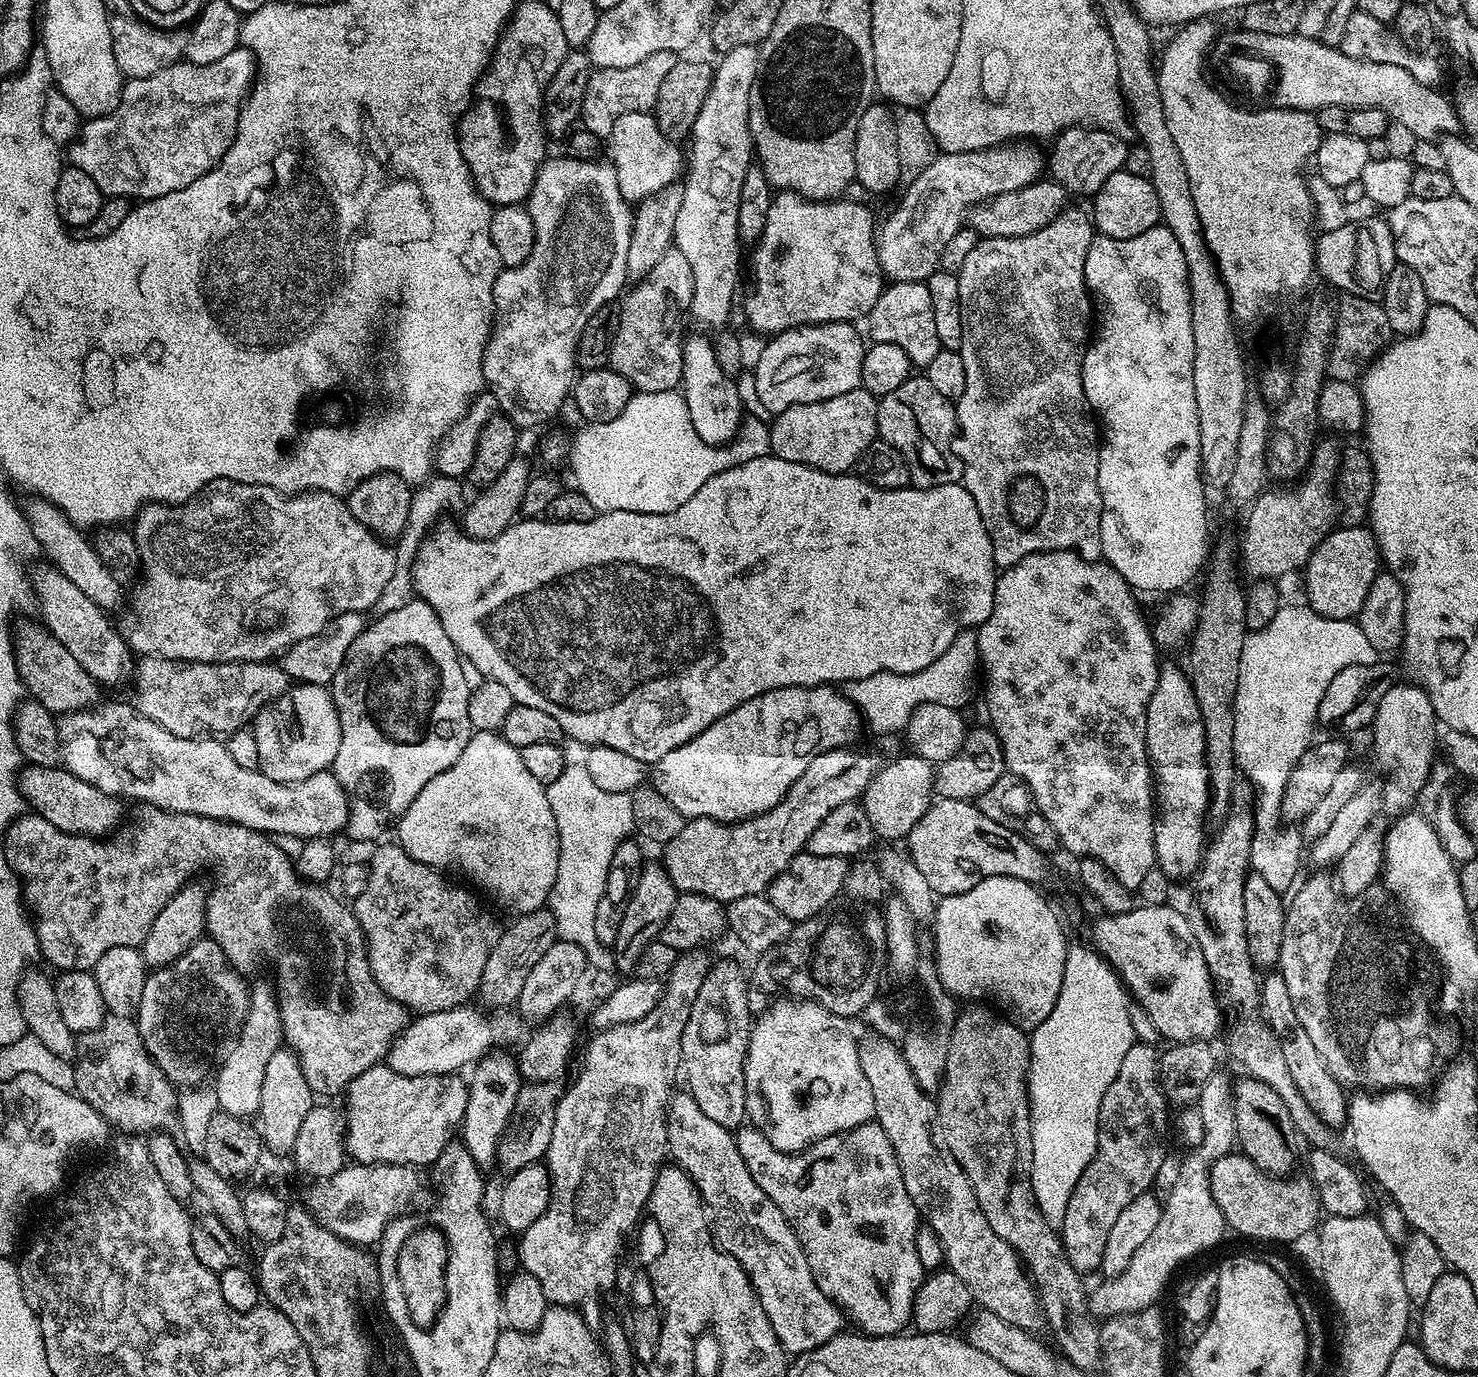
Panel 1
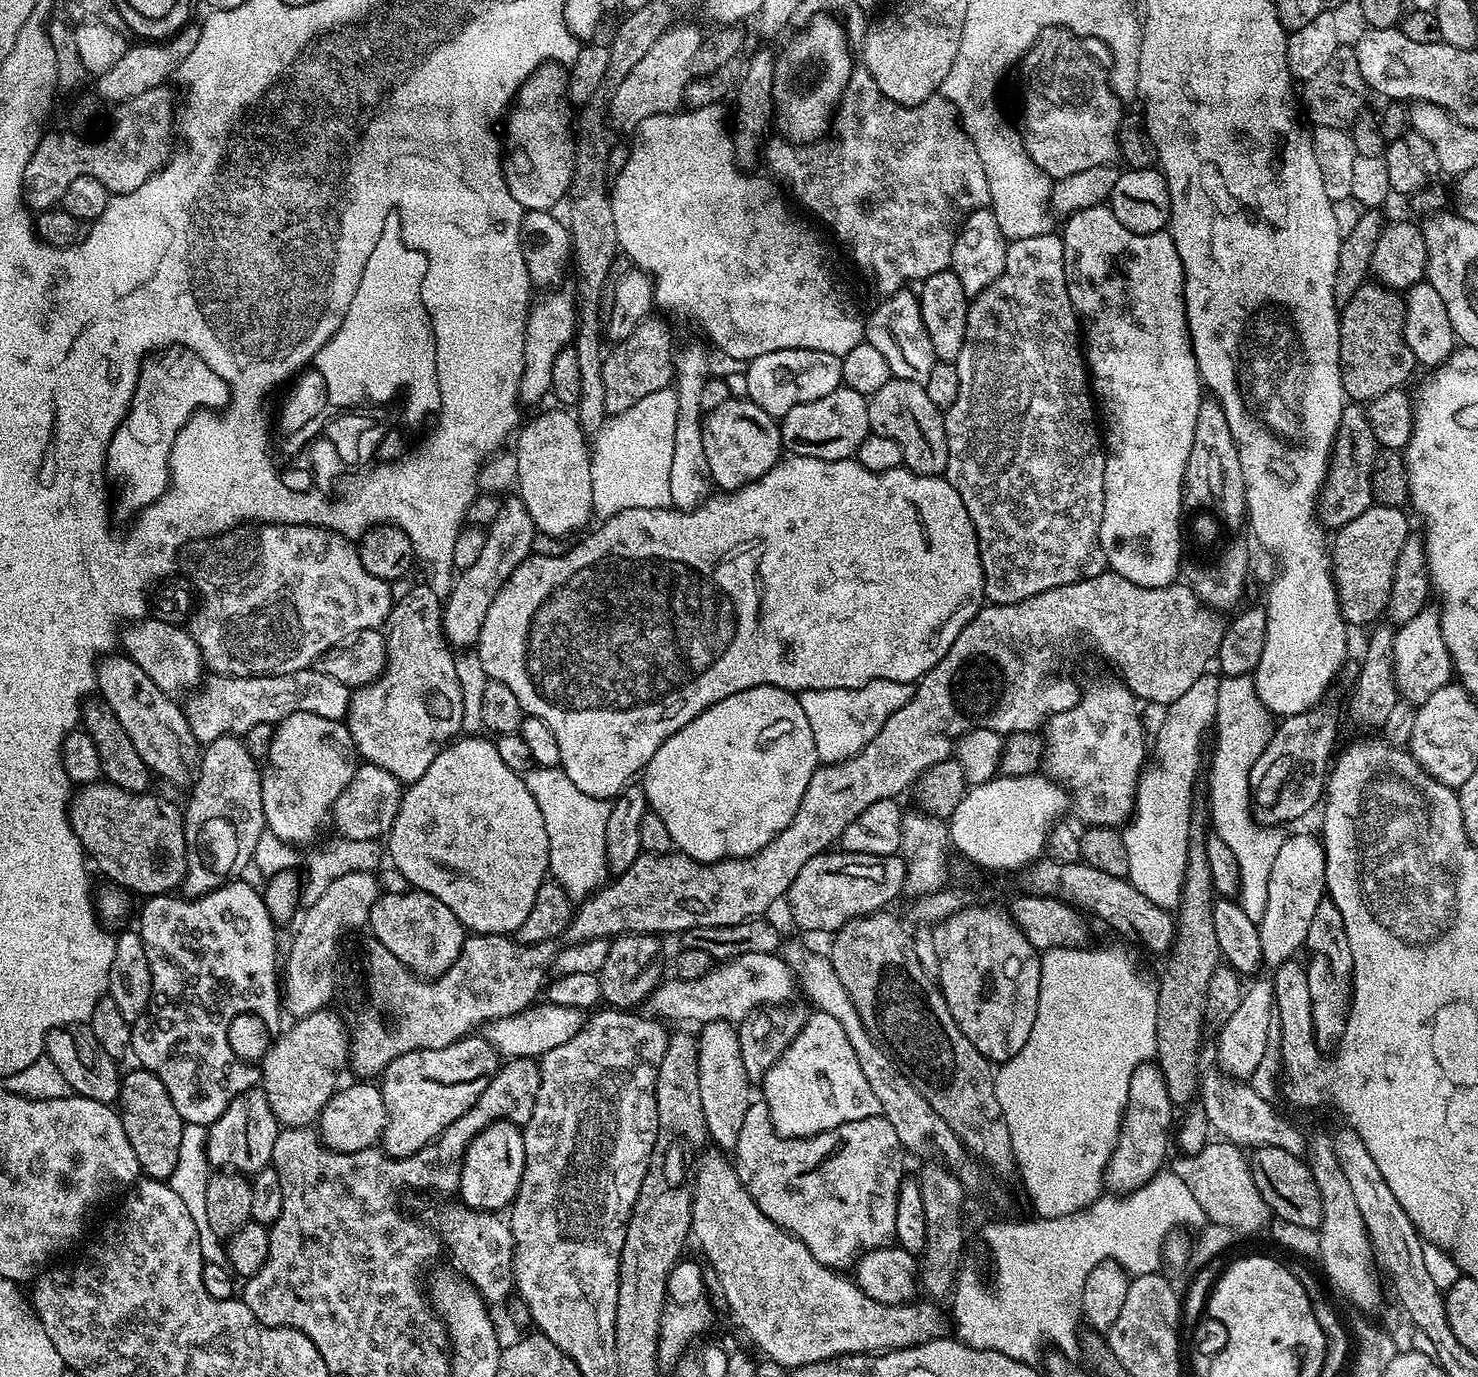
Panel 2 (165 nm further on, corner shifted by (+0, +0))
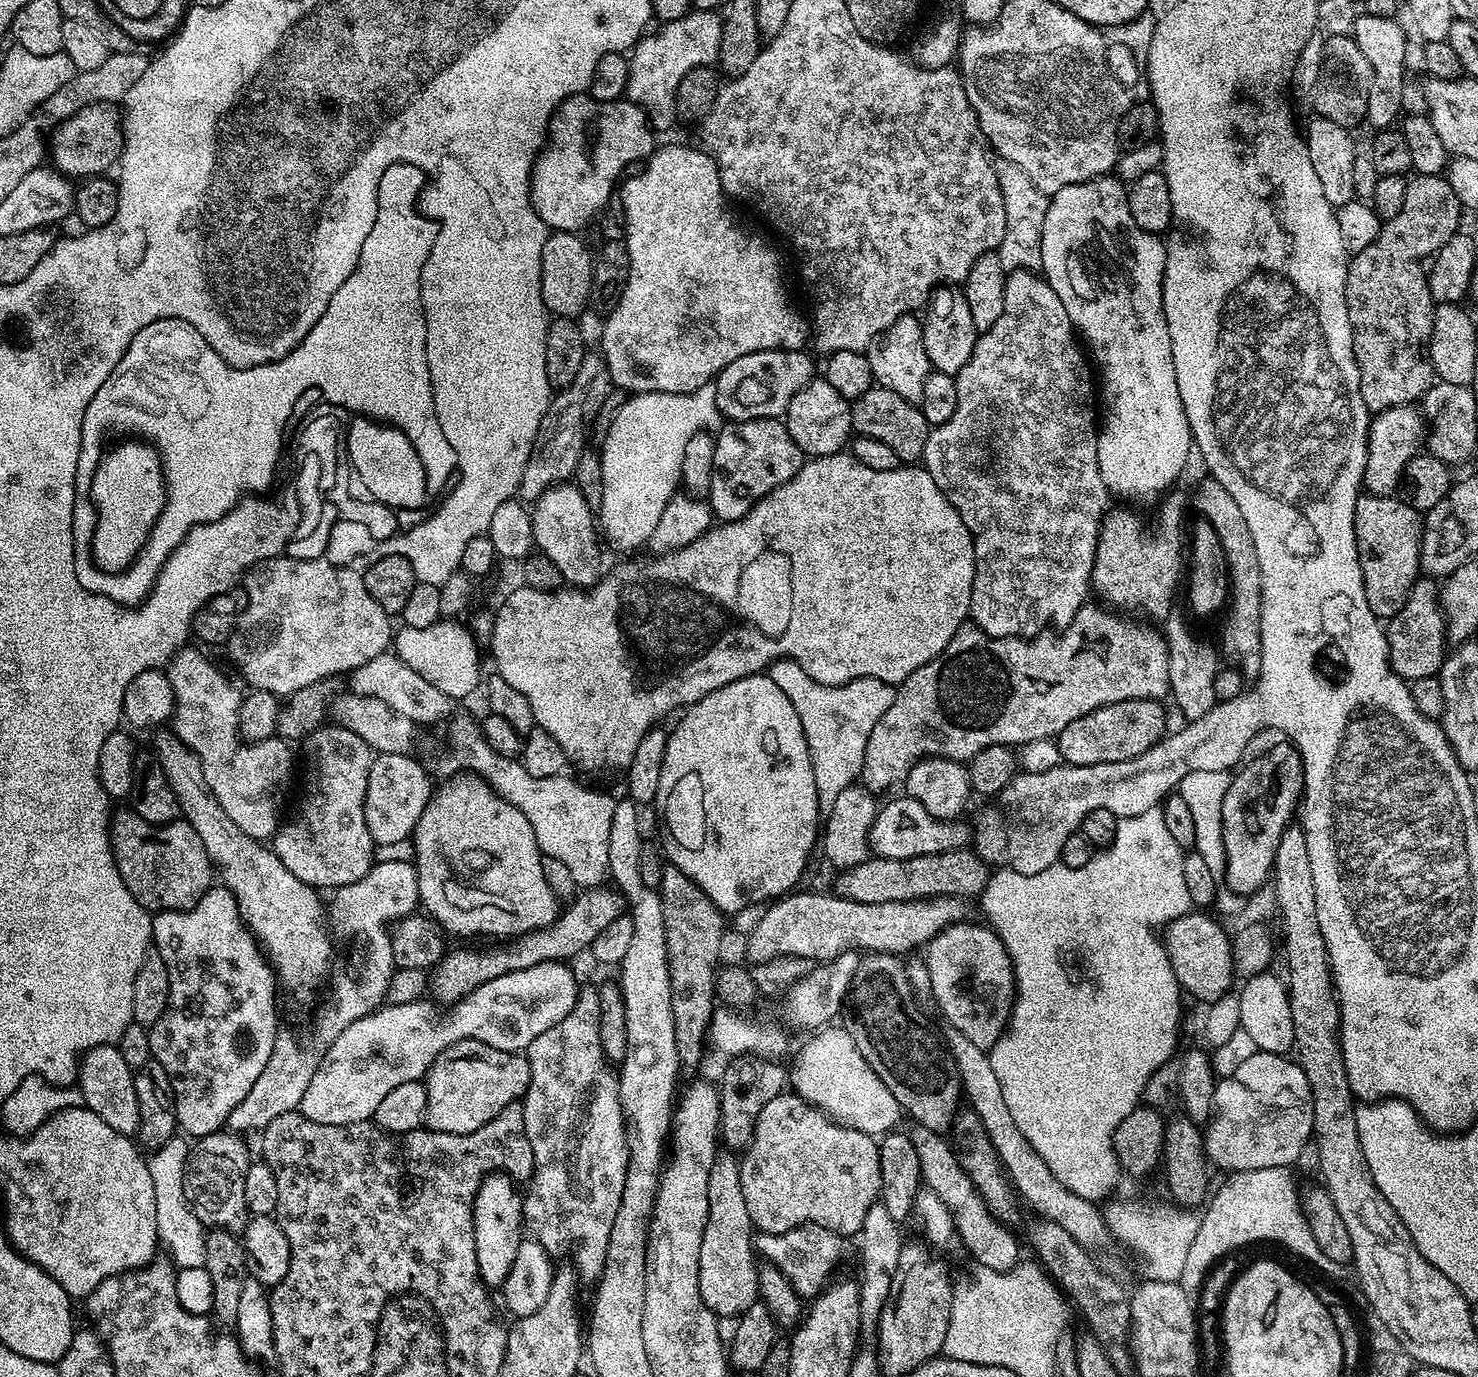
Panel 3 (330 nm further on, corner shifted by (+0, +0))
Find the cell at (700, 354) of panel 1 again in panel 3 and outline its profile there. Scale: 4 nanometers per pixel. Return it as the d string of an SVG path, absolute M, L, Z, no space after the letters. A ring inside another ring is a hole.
M779 419L741 420L725 423L720 433L715 433L716 449L714 450L712 481L706 499L711 507L713 517L720 522L741 520L763 496L782 486L800 469L802 453L800 447L790 438L787 427Z

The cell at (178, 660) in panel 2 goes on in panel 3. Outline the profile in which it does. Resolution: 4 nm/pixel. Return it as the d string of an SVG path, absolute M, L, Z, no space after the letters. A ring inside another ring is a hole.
M185 646L168 661L166 665L166 675L170 682L170 686L173 688L173 698L175 700L175 713L174 713L174 731L180 740L186 745L191 752L200 759L200 765L202 766L202 774L206 774L206 782L210 786L212 791L212 796L218 798L218 806L222 806L222 810L226 810L226 814L230 814L230 822L234 822L234 826L238 826L238 830L242 830L250 838L259 840L261 842L268 842L275 837L278 831L278 823L276 824L276 796L272 793L272 788L284 788L288 784L288 775L292 772L292 752L290 749L289 741L283 738L273 738L267 743L256 742L251 746L244 746L248 748L240 748L242 745L242 737L240 734L240 701L242 699L241 693L236 693L235 688L232 686L231 682L227 680L226 677L220 673L220 668L207 656L204 651L199 647L192 648L193 646Z

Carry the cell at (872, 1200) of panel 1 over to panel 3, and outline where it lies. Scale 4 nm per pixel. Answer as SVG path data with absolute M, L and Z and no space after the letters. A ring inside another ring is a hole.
M785 1090L778 1098L766 1102L756 1119L746 1155L740 1165L742 1194L753 1225L761 1233L788 1232L804 1225L816 1225L839 1234L859 1233L867 1211L882 1196L882 1157L877 1137L837 1124L792 1090Z

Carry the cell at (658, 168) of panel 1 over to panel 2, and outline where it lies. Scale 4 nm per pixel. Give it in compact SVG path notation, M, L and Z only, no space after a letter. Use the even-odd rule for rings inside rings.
M723 103L702 106L691 110L677 110L672 113L660 113L646 118L635 129L636 141L631 141L629 158L622 172L610 184L612 209L614 210L614 230L618 230L619 251L633 260L639 271L645 272L652 279L652 299L657 309L669 312L680 320L700 320L706 335L712 339L713 349L721 348L732 360L747 362L762 354L774 350L822 350L843 358L854 350L854 346L865 343L866 320L860 316L860 308L852 297L846 281L840 277L838 269L828 257L828 248L824 240L808 224L803 224L790 209L784 205L784 196L775 188L771 179L763 180L756 174L745 174L734 159L732 150L733 129L730 127L730 112Z

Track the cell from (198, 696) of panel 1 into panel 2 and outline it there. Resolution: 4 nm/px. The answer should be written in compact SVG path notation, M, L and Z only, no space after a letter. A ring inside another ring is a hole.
M315 667L303 668L281 676L218 676L212 674L187 697L188 704L183 705L183 710L188 716L188 725L194 738L203 746L223 736L235 736L248 732L250 726L262 726L263 724L275 726L290 714L299 712L318 714L318 718L343 721L348 715L352 693L353 689L342 686L342 682L338 682L326 674L317 672Z

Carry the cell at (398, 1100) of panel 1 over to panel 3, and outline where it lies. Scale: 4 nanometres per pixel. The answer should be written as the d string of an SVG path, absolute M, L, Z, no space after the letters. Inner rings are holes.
M464 1040L427 1072L427 1127L434 1132L470 1134L486 1126L511 1104L517 1103L527 1092L529 1082L527 1055L503 1052L482 1041Z

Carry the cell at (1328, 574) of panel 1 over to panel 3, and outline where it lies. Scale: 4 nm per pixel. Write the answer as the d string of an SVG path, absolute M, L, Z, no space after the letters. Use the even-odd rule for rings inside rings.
M1362 494L1356 499L1354 534L1360 555L1366 602L1370 602L1370 610L1374 615L1387 622L1394 614L1398 614L1398 610L1402 610L1402 606L1406 606L1406 598L1421 575L1421 513L1395 495Z

